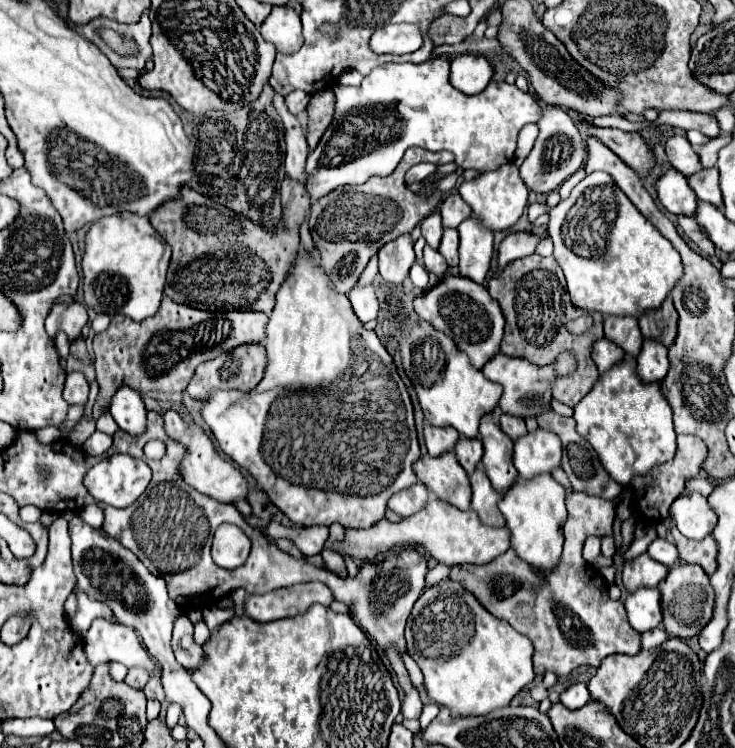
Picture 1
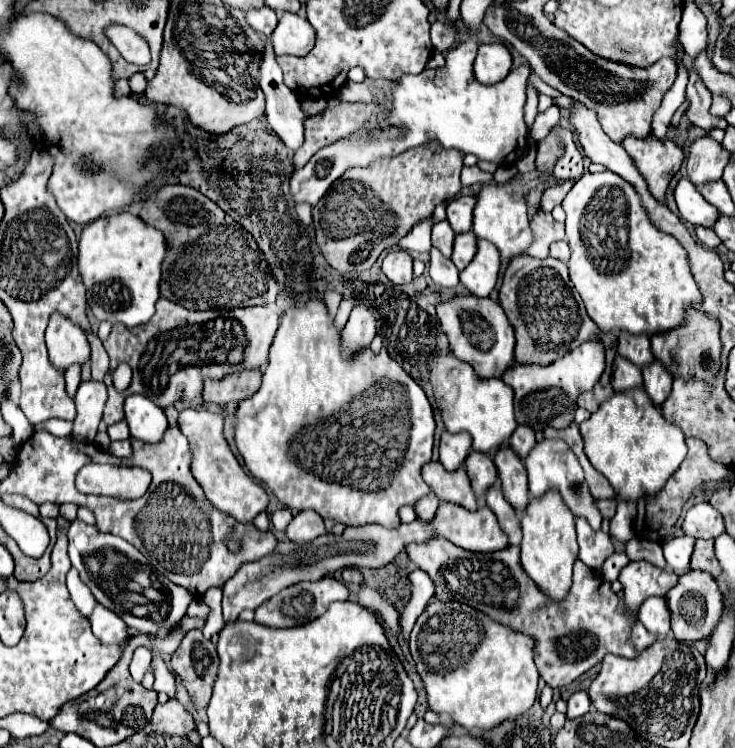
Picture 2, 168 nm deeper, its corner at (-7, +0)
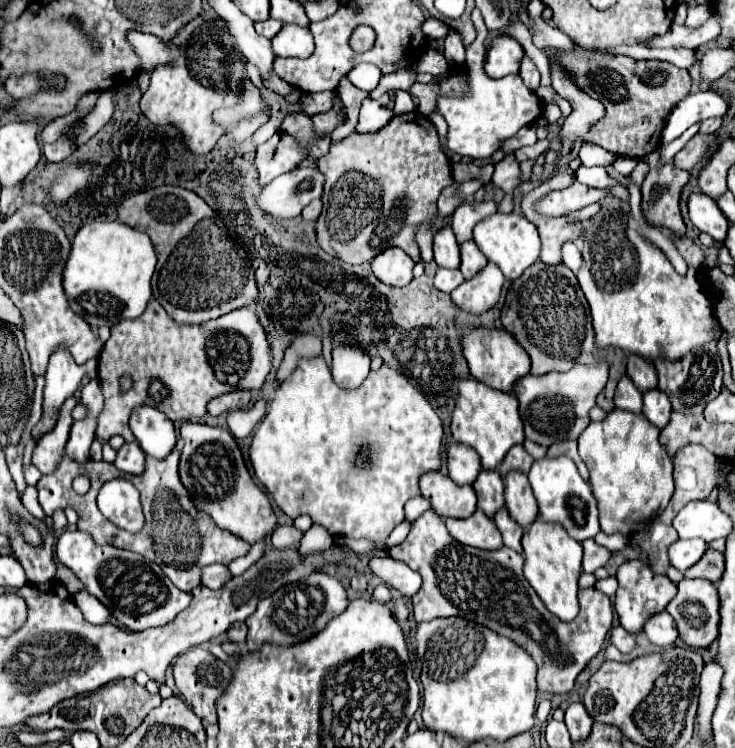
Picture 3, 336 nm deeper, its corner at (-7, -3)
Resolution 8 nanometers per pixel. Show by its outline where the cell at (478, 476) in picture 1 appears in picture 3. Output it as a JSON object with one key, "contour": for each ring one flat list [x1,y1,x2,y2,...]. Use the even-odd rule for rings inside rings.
{"contour":[[501,508,495,514,495,524,497,524,497,528,499,528,501,536,503,536,503,544,509,546,509,548,513,548,515,552,521,552,523,550,521,548,521,538,523,538,523,532,525,530,517,522,513,522,509,518,509,514,505,512,505,508]]}

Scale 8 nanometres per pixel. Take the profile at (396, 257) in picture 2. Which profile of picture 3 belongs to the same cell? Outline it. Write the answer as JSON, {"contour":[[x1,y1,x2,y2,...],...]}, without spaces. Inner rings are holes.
{"contour":[[389,248,371,262,371,272,389,286,407,286,413,280,413,260,401,248]]}

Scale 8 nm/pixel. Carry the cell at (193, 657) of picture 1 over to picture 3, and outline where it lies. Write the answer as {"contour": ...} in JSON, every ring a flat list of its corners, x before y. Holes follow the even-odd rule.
{"contour":[[197,646,197,648,191,648,185,654,177,656,175,666,173,666,173,676,175,676,177,690,181,692,183,700,187,702,187,706,201,720,205,720,209,724,217,724,217,708,215,708,215,702,227,690,227,686,231,682,231,668,225,666,219,658,215,658,209,650]]}

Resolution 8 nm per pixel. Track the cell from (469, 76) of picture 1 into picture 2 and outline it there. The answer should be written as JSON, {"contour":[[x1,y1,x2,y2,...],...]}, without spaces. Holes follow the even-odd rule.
{"contour":[[501,43,481,45,473,63,475,79,483,85,495,85,503,81,511,71,511,53]]}

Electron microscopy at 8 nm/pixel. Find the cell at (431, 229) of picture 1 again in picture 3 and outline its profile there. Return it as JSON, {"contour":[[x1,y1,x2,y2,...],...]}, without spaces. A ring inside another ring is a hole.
{"contour":[[449,226,441,228,433,238,433,252,435,262,441,268,459,268,461,256,459,256,459,244,455,240,455,234]]}

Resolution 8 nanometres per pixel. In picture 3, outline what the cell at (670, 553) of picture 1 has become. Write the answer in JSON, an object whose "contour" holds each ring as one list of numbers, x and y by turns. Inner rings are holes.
{"contour":[[677,540,669,546,669,560,671,566,675,566,677,570,685,572,687,568,691,568,697,560,701,560,701,556,707,550,707,542,705,540]]}

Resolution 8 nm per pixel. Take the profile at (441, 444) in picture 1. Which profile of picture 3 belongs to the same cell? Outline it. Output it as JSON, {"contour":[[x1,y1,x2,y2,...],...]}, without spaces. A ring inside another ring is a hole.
{"contour":[[453,442,447,450,447,468,449,478,457,484,473,484,477,478,477,472,481,470,481,460,477,458,477,452,469,446]]}

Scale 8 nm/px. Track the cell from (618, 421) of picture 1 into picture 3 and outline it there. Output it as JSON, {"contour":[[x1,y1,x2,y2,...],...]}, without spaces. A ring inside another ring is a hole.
{"contour":[[661,390,643,396,643,414,611,410,605,420,591,422,579,436,579,456,589,468,589,486,599,506,599,522,605,534,629,534,635,524,647,522,669,504,673,496,673,464,659,442,659,430,671,416,671,402]]}

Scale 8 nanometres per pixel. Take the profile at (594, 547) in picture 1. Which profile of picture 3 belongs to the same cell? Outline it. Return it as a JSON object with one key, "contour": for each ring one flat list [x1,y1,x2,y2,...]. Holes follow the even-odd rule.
{"contour":[[567,456,535,460,529,470,529,482,539,502,539,516,545,522,561,524,569,532,569,536,575,538,577,542,595,538,595,534,599,532,597,500,593,498,589,484,579,476,573,460,569,460]]}

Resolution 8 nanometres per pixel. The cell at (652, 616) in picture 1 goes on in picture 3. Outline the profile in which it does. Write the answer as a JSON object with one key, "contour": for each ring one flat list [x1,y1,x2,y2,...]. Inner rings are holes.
{"contour":[[659,612,655,616,651,616,643,628,643,632,647,634,649,642,665,648,665,646,671,646,675,640,677,640,677,628,675,628,675,622,671,618,669,612]]}

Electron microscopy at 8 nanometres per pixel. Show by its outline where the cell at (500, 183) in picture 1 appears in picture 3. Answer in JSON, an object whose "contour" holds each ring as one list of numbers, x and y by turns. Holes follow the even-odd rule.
{"contour":[[497,212,497,214,481,220,475,226,473,236,475,236,473,240,479,246,479,250,487,256,489,262,495,262,501,268,501,272,505,274,505,278,509,282,517,280,531,264,535,264,539,260,541,242,539,242,537,228,519,214,513,214,513,212,511,214,499,214]]}

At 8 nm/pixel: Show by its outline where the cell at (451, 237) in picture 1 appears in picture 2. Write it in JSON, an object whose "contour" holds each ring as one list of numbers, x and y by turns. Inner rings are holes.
{"contour":[[469,231,469,233,459,233,455,235,455,243,453,243,453,255,451,261,455,263,455,267,461,271,467,267,467,263,475,257,477,253,477,237]]}

